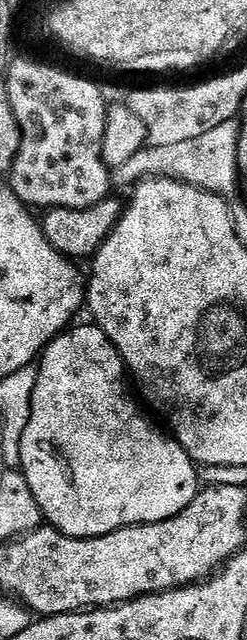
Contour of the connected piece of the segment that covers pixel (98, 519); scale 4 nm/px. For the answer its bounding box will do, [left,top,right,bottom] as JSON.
[18,322,201,540]

